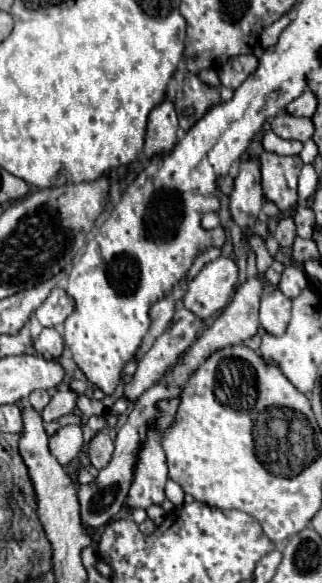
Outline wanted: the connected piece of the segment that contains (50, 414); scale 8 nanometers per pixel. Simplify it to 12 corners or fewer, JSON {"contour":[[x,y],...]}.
{"contour":[[58,390],[42,410],[46,424],[82,426],[74,390]]}

